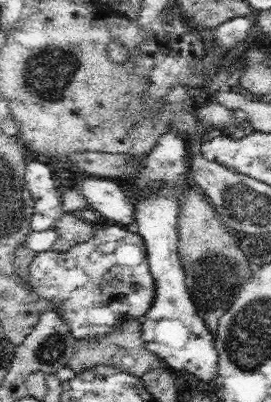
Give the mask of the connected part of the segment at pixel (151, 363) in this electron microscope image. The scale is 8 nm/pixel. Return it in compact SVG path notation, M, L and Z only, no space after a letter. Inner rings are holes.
M131 318L112 333L109 333L104 339L89 340L86 338L77 340L68 366L78 374L85 369L93 369L98 365L110 365L139 377L145 375L151 369L161 368L161 358L149 351L143 340L142 325L142 321Z

